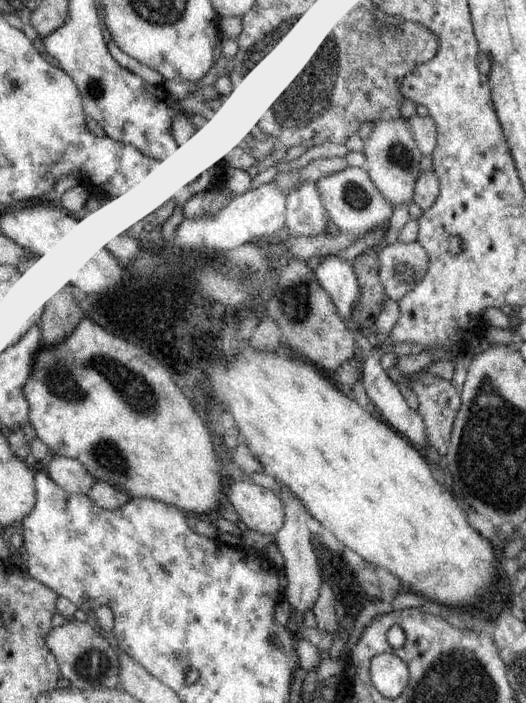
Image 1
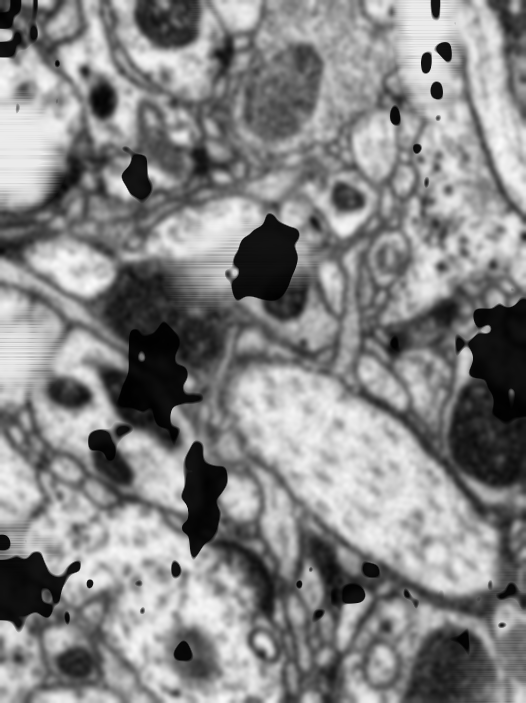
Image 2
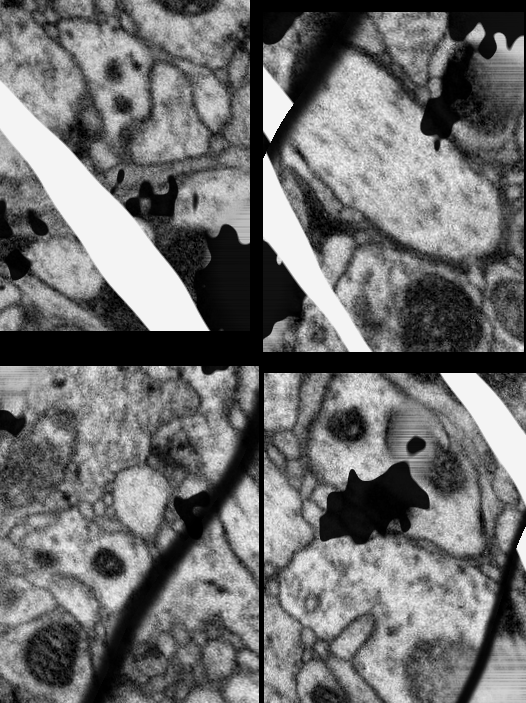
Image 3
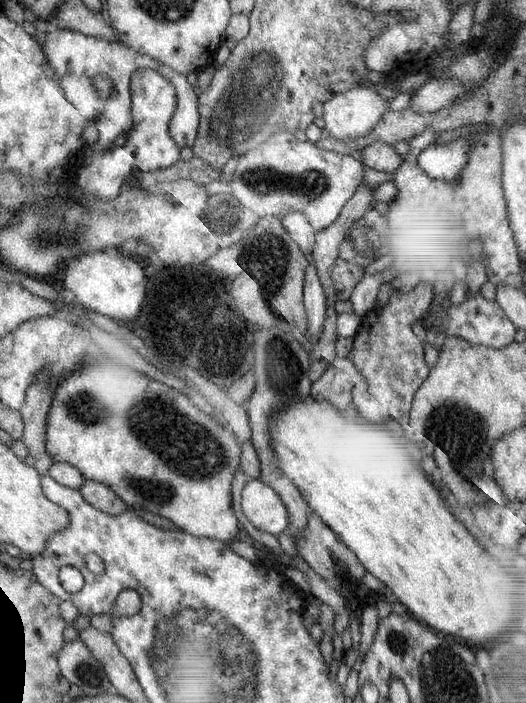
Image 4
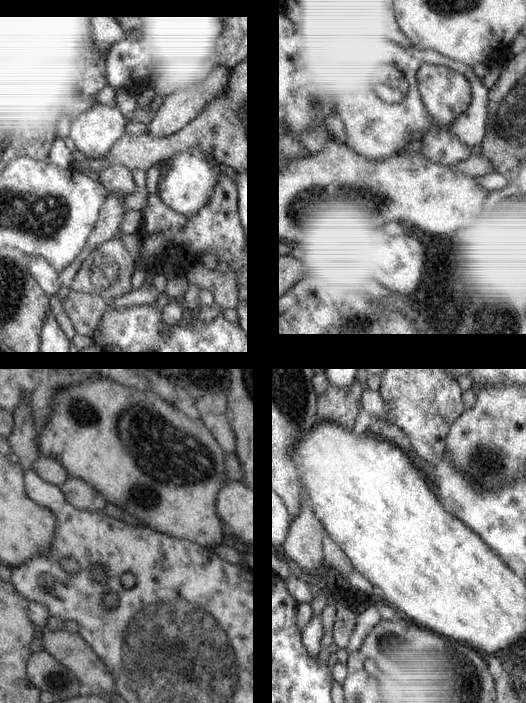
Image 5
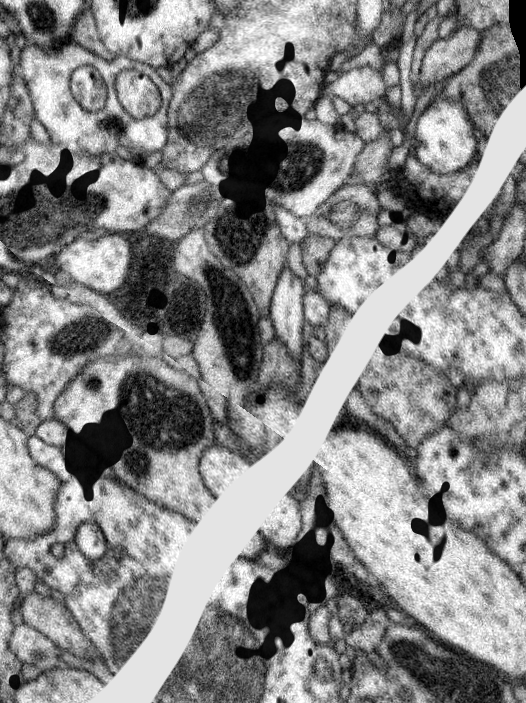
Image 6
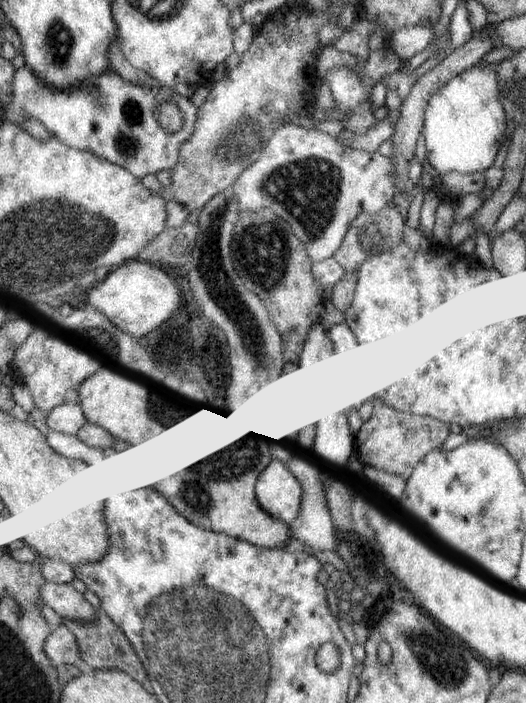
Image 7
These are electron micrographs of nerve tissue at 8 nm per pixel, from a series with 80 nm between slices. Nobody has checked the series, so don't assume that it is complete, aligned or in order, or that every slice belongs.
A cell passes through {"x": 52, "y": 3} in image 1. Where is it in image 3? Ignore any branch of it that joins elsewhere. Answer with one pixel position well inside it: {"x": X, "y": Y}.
{"x": 74, "y": 2}

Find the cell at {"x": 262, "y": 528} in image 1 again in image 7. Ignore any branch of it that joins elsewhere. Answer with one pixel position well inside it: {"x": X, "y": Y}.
{"x": 279, "y": 492}

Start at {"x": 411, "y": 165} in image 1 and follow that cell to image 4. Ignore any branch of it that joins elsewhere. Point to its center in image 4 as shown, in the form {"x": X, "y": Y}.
{"x": 349, "y": 114}

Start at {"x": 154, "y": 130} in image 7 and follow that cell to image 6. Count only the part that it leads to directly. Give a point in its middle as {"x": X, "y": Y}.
{"x": 49, "y": 71}

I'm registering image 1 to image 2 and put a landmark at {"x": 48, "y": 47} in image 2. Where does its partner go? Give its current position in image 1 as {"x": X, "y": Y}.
{"x": 39, "y": 40}

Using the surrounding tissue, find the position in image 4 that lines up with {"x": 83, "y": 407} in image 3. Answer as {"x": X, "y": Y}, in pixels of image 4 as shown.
{"x": 293, "y": 39}

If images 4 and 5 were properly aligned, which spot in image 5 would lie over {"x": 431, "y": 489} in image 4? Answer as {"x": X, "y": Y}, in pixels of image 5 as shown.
{"x": 439, "y": 495}

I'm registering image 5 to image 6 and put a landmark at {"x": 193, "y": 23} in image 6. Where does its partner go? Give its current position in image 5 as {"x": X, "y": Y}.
{"x": 514, "y": 22}

